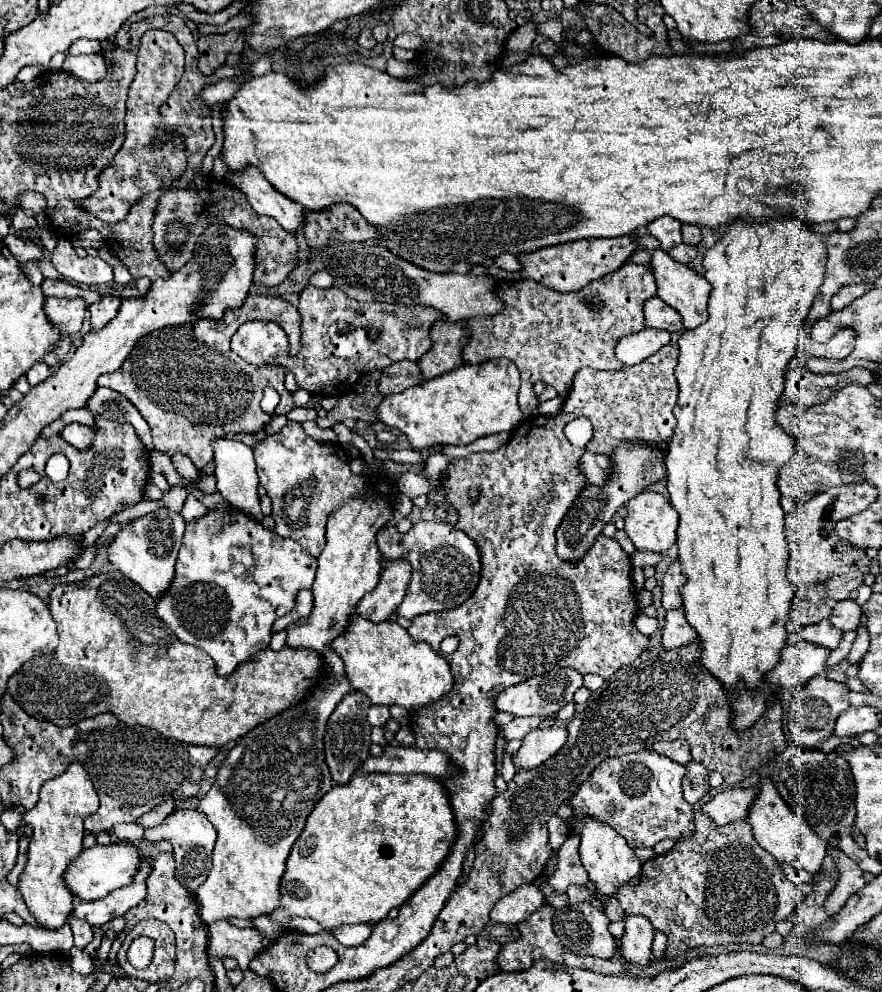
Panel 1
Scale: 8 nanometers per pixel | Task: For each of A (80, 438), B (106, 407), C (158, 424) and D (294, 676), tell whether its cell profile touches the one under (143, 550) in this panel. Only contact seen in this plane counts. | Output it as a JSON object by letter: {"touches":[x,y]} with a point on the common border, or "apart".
{"A":"apart","B":"apart","C":"apart","D":{"touches":[135,583]}}

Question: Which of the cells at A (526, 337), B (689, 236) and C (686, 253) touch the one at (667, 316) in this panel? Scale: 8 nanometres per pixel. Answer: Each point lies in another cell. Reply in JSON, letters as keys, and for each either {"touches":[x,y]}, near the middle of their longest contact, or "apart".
{"A":{"touches":[643,310]},"B":"apart","C":"apart"}

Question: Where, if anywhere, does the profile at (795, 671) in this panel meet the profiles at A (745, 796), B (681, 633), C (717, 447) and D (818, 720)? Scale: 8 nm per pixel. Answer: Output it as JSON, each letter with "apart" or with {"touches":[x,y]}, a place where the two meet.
{"A":"apart","B":"apart","C":{"touches":[773,668]},"D":{"touches":[808,681]}}

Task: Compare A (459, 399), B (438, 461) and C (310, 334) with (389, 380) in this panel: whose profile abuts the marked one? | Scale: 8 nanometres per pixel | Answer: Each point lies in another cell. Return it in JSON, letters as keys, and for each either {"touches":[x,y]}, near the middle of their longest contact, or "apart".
{"A":{"touches":[404,389]},"B":"apart","C":{"touches":[400,360]}}

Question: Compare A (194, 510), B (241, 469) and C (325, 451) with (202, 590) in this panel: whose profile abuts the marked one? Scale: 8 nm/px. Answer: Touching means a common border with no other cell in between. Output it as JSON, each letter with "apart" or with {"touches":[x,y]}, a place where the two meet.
{"A":{"touches":[198,518]},"B":{"touches":[246,514]},"C":{"touches":[296,542]}}

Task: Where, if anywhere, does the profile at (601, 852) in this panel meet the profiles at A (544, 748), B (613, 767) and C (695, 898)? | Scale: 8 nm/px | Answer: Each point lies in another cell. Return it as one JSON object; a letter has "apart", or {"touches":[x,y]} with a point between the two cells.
{"A":"apart","B":{"touches":[610,828]},"C":{"touches":[620,888]}}

